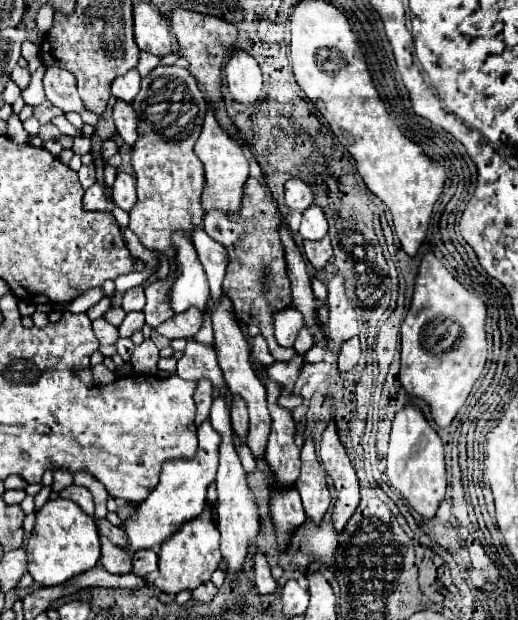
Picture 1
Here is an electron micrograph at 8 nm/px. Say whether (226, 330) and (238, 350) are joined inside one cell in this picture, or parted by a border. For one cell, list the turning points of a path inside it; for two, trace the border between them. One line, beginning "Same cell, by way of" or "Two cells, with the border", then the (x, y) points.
Same cell, by way of (235, 339)

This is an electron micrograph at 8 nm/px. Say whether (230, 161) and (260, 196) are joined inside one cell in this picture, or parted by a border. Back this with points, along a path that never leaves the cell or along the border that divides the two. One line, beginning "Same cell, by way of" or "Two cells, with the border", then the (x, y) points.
Two cells, with the border (205, 214), (211, 210), (218, 210), (231, 216), (238, 214), (242, 206), (242, 199), (244, 198), (246, 181), (249, 177)

